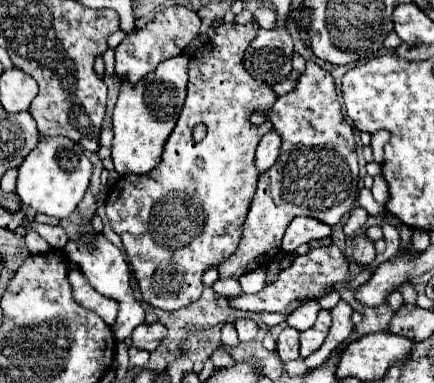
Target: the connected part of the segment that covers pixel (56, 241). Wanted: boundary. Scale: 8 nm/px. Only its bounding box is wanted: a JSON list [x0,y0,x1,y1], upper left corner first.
[33,224,67,248]

